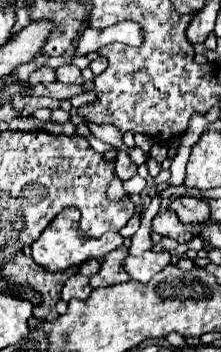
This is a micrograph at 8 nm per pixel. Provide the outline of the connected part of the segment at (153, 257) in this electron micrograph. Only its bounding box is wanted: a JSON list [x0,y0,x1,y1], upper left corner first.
[124,252,170,282]

